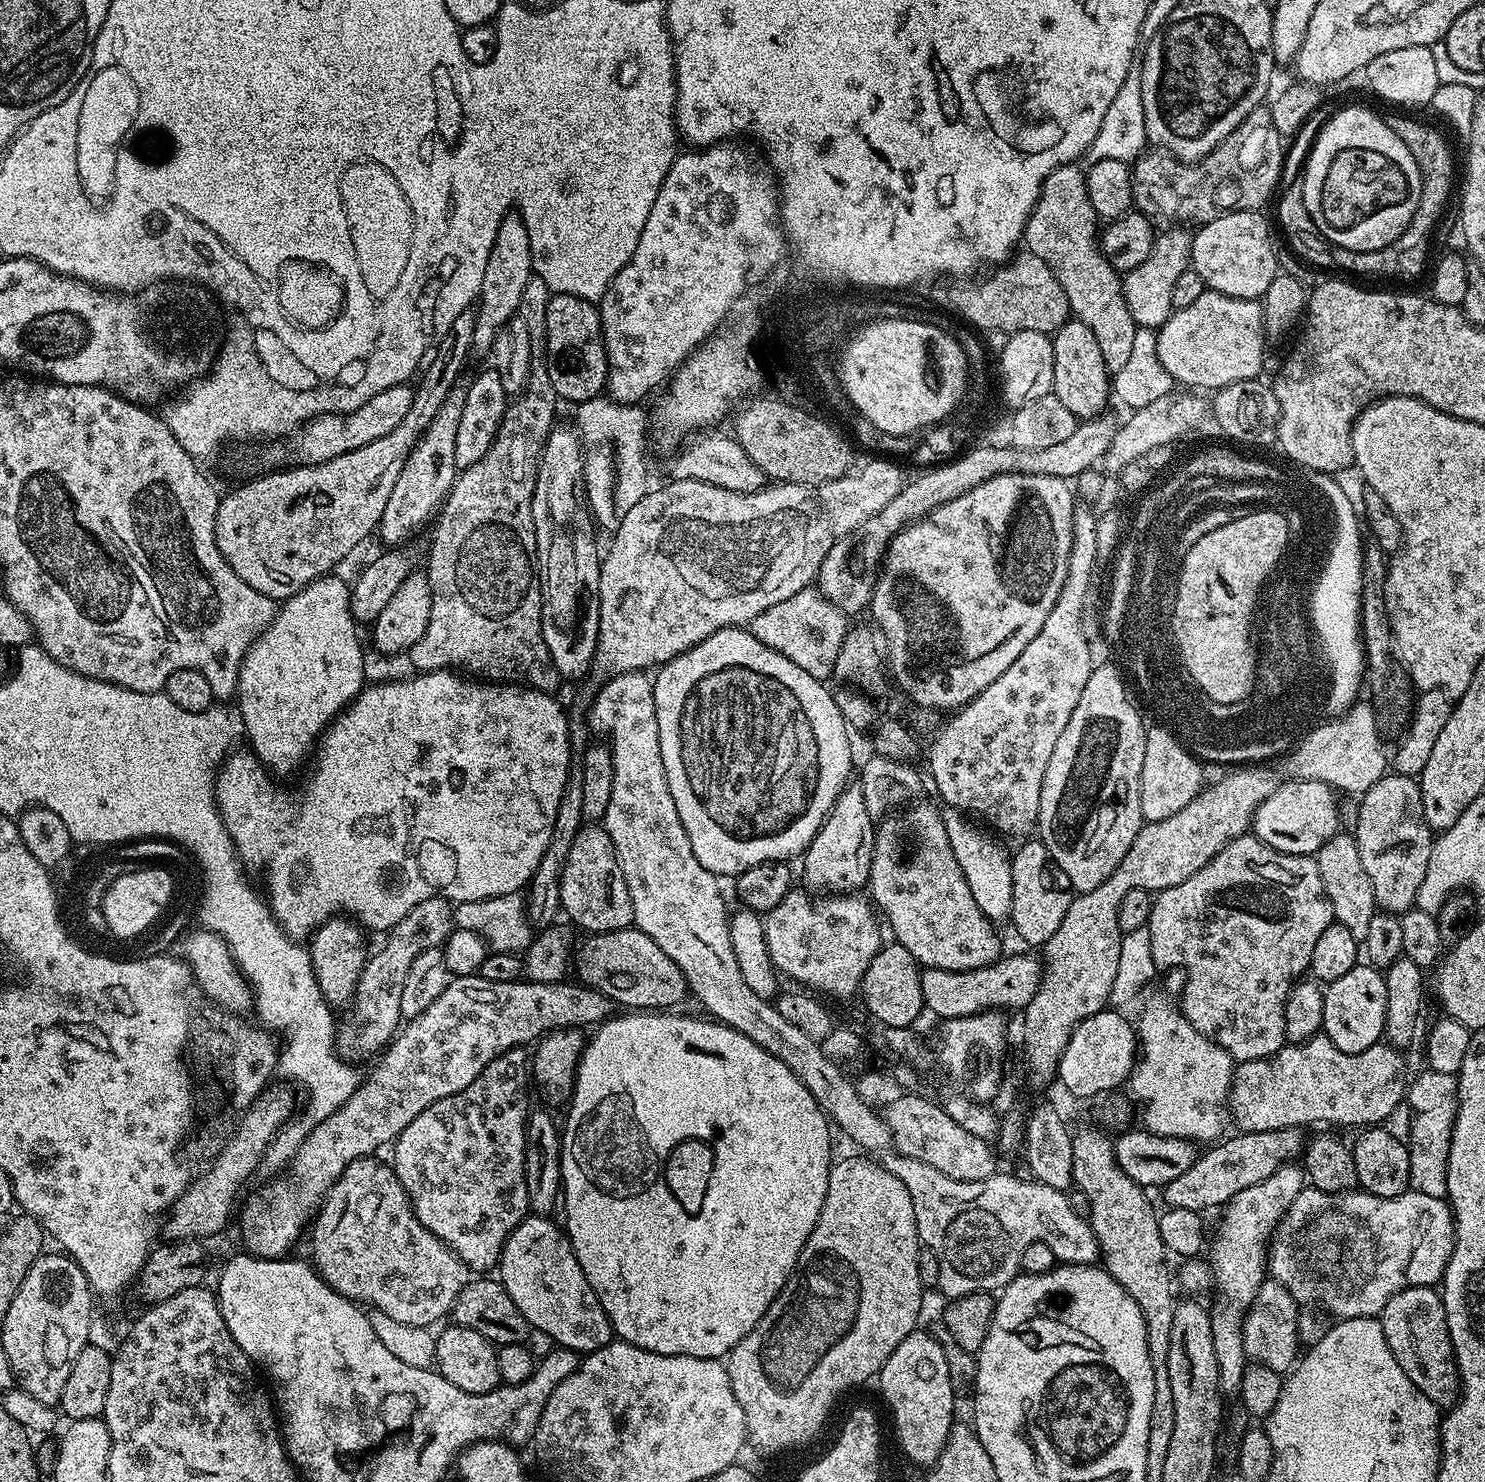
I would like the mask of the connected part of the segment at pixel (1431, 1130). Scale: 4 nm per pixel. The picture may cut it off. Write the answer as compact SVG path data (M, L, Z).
M1428 1068L1416 1077L1411 1077L1406 1088L1406 1104L1412 1107L1412 1129L1406 1135L1410 1154L1409 1185L1415 1191L1431 1196L1443 1197L1447 1193L1446 1174L1450 1158L1450 1142L1456 1121L1456 1099L1458 1098L1457 1074L1442 1074Z

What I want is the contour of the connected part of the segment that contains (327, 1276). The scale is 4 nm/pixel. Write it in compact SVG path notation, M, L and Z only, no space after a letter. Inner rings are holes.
M375 1155L363 1156L354 1162L350 1162L346 1166L346 1170L342 1170L342 1174L338 1178L338 1182L334 1182L334 1186L324 1196L324 1203L320 1206L320 1211L314 1217L314 1223L310 1228L310 1236L312 1232L312 1256L311 1263L314 1265L320 1277L323 1278L330 1287L338 1294L342 1294L346 1299L353 1302L359 1302L364 1306L371 1306L377 1312L385 1312L390 1314L390 1318L394 1318L394 1322L406 1322L406 1326L418 1326L426 1328L435 1325L435 1320L440 1320L443 1316L447 1317L452 1311L454 1302L458 1298L458 1294L462 1294L462 1290L468 1284L470 1279L470 1270L456 1256L451 1248L447 1248L441 1240L434 1234L430 1234L430 1230L426 1230L426 1226L422 1226L422 1222L418 1222L418 1218L412 1209L410 1198L406 1194L406 1190L402 1186L402 1182L398 1182L395 1172L392 1171L391 1163L384 1164Z

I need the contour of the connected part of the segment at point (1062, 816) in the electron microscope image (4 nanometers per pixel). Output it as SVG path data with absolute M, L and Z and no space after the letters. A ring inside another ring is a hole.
M1110 662L1100 666L1093 675L1076 715L1070 717L1066 730L1062 730L1062 738L1058 738L1058 746L1054 746L1054 754L1050 754L1050 766L1046 766L1046 778L1042 778L1038 838L1046 846L1051 863L1064 871L1077 893L1102 886L1102 882L1114 874L1146 823L1140 787L1142 762L1146 762L1150 745L1144 741L1140 722L1125 677L1121 669Z

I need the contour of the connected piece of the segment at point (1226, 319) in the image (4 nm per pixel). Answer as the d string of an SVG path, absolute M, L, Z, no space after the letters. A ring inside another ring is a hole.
M1206 290L1190 306L1177 308L1168 321L1156 332L1158 360L1177 385L1185 384L1185 389L1209 388L1215 390L1230 386L1230 382L1254 380L1264 368L1263 303L1260 300L1230 298L1221 292Z

